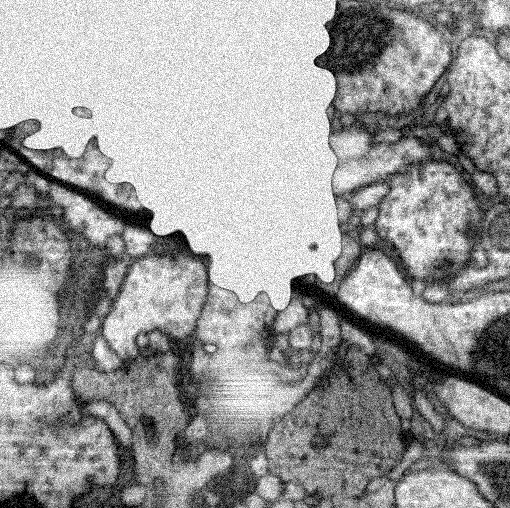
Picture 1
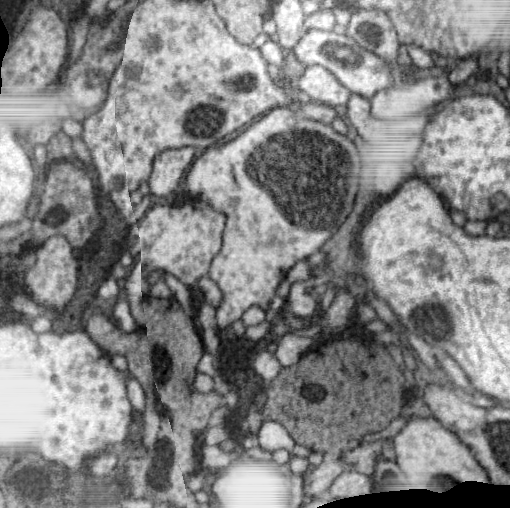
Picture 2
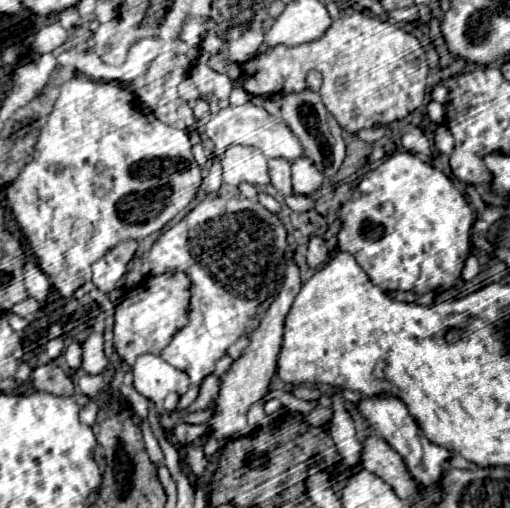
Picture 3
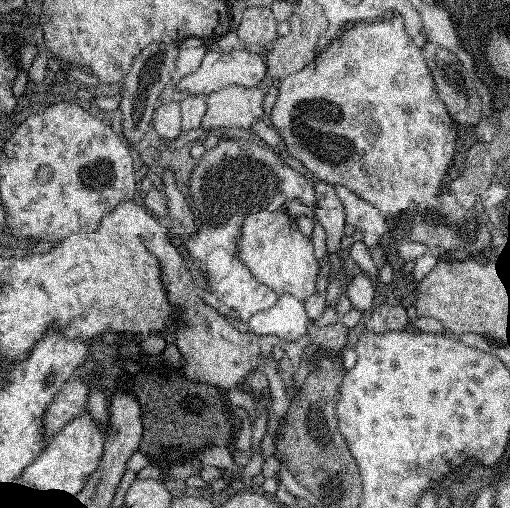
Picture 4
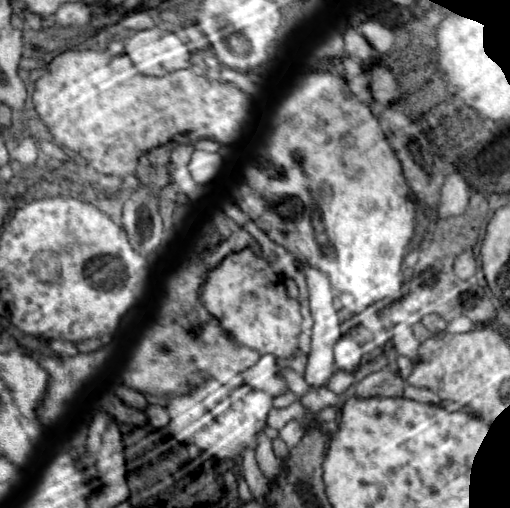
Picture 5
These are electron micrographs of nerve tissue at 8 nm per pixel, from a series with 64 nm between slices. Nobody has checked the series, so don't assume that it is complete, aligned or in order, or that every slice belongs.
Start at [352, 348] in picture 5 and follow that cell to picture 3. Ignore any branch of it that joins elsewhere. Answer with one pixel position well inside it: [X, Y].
[74, 352]

